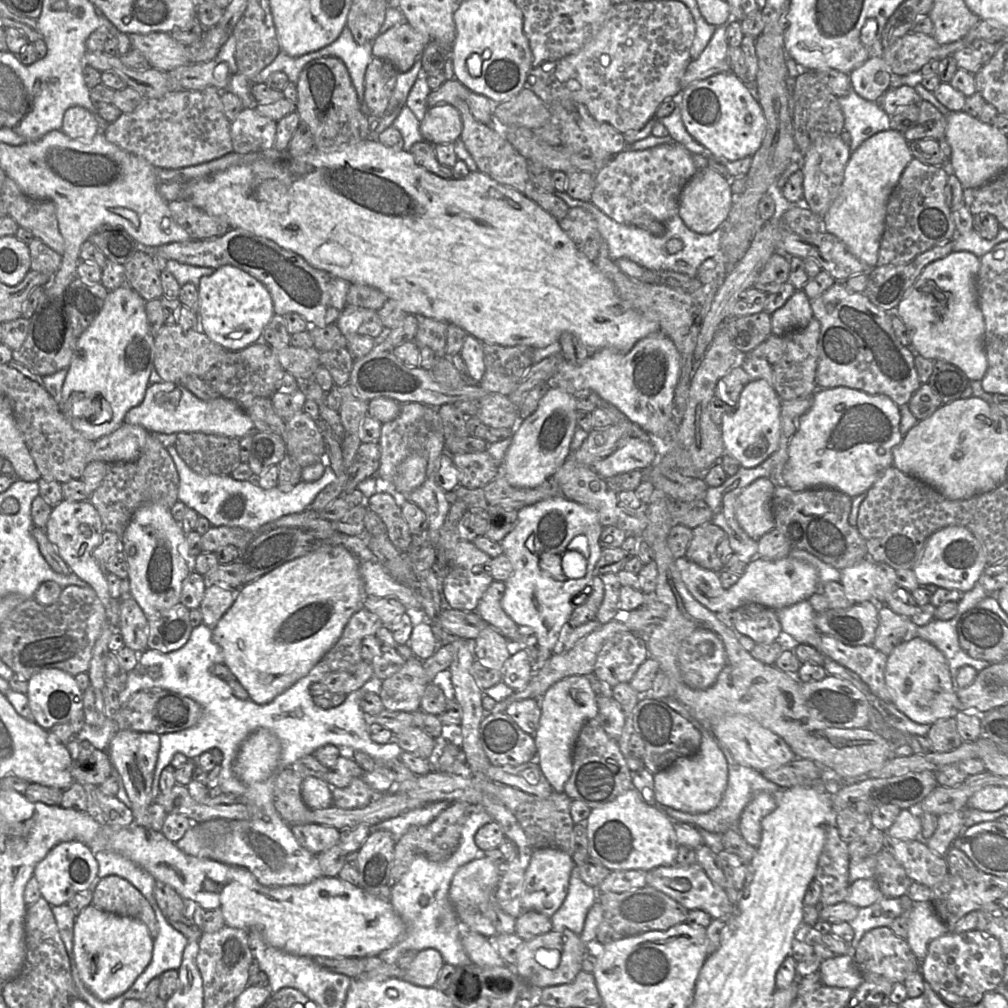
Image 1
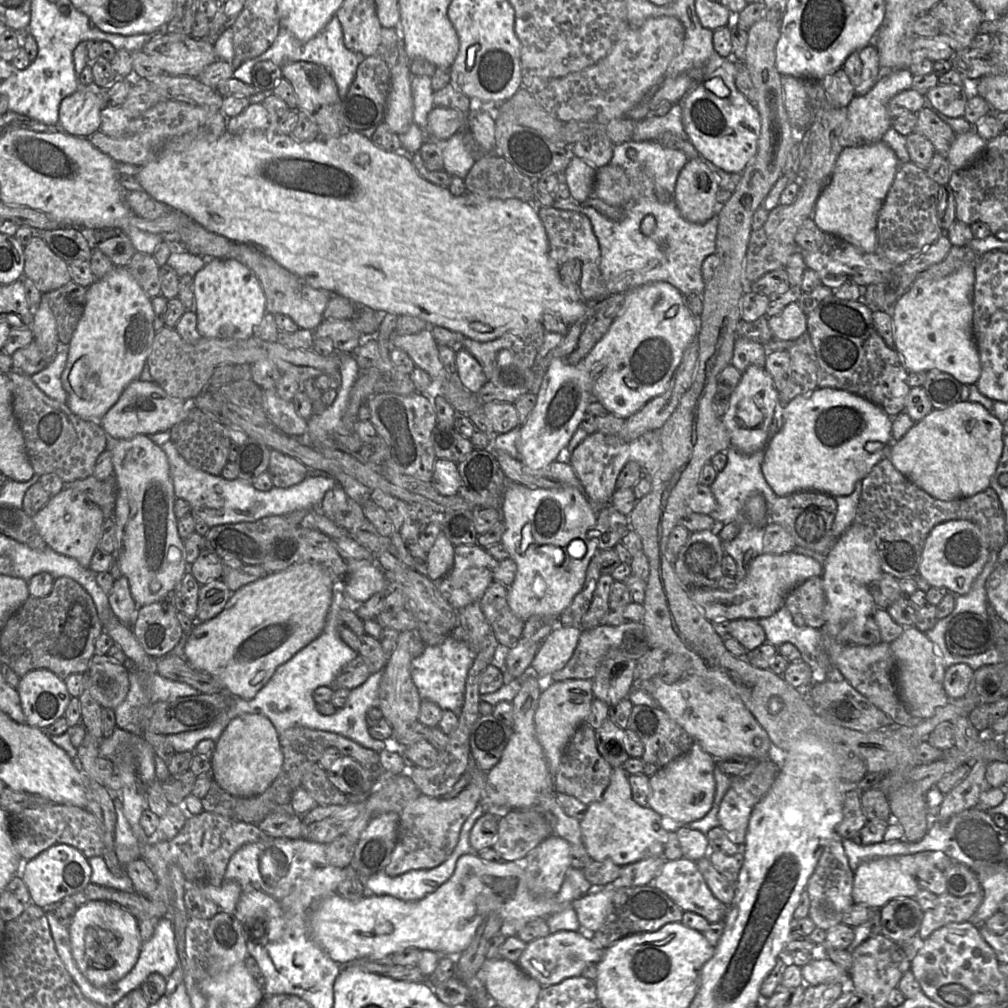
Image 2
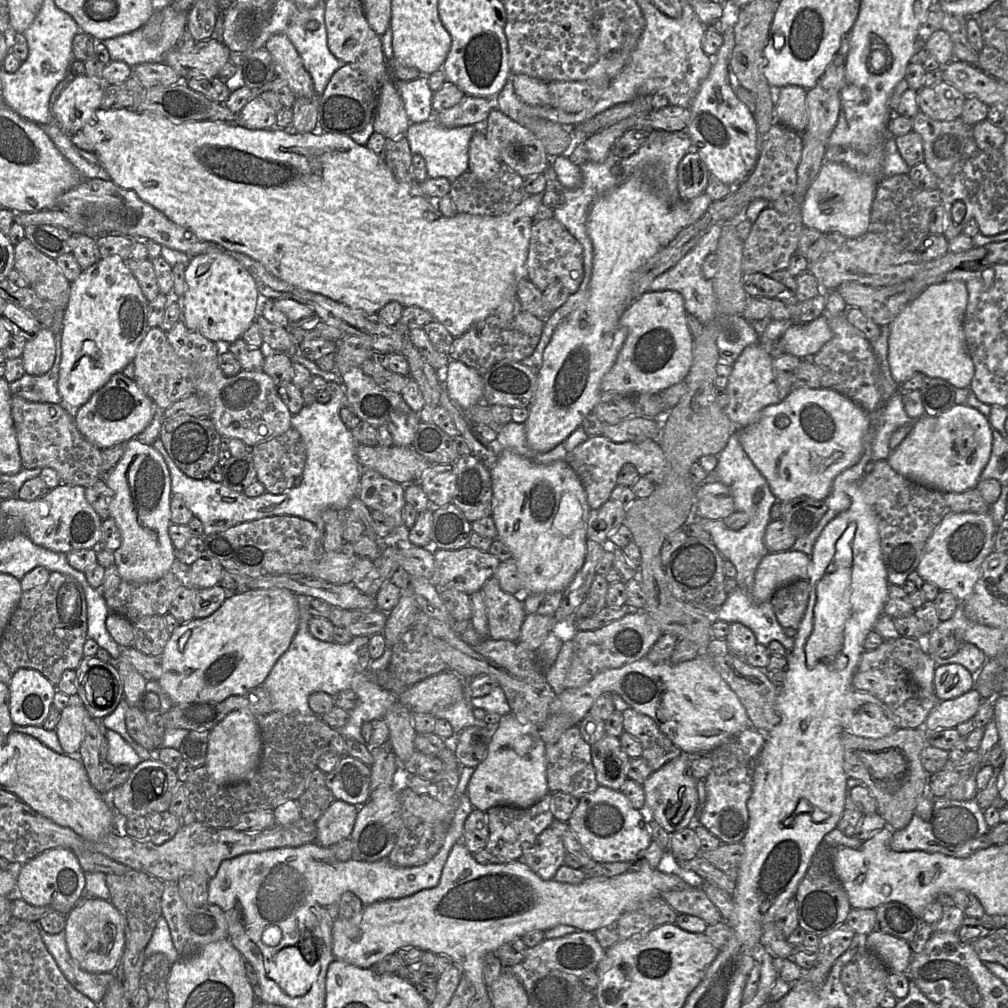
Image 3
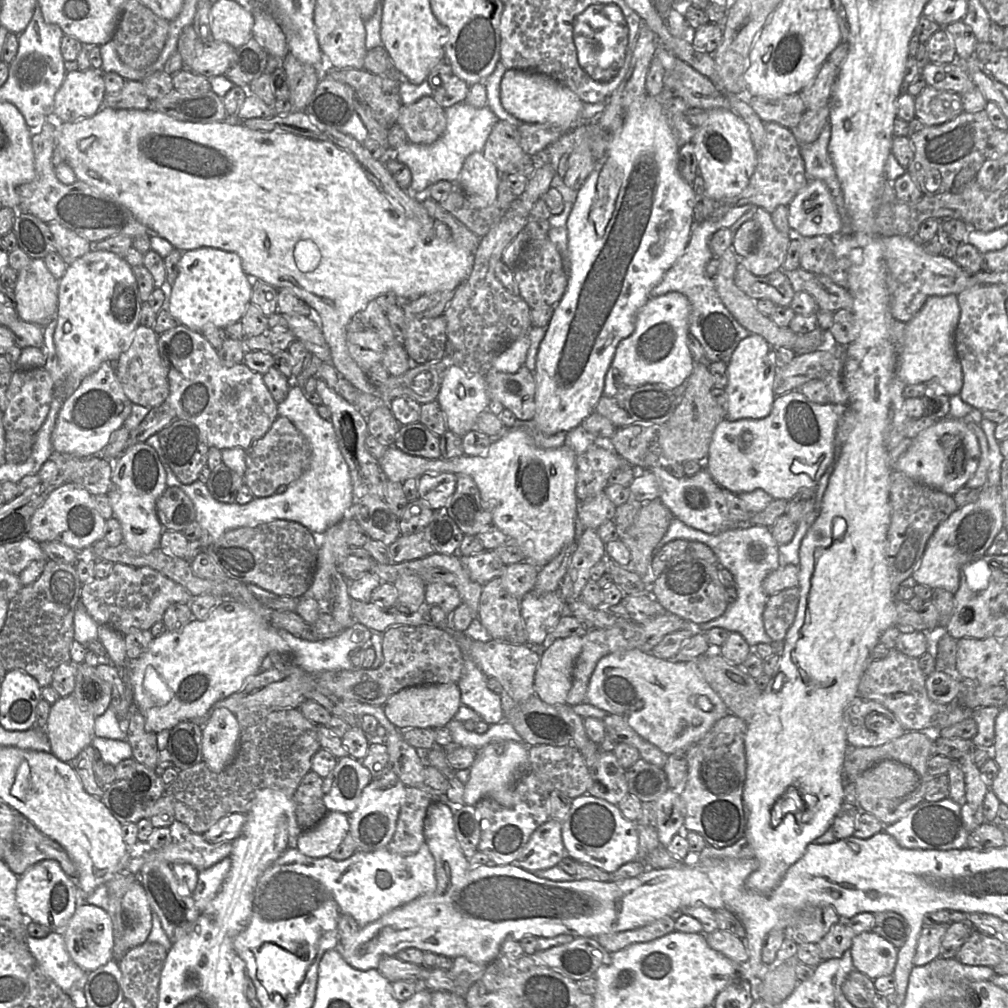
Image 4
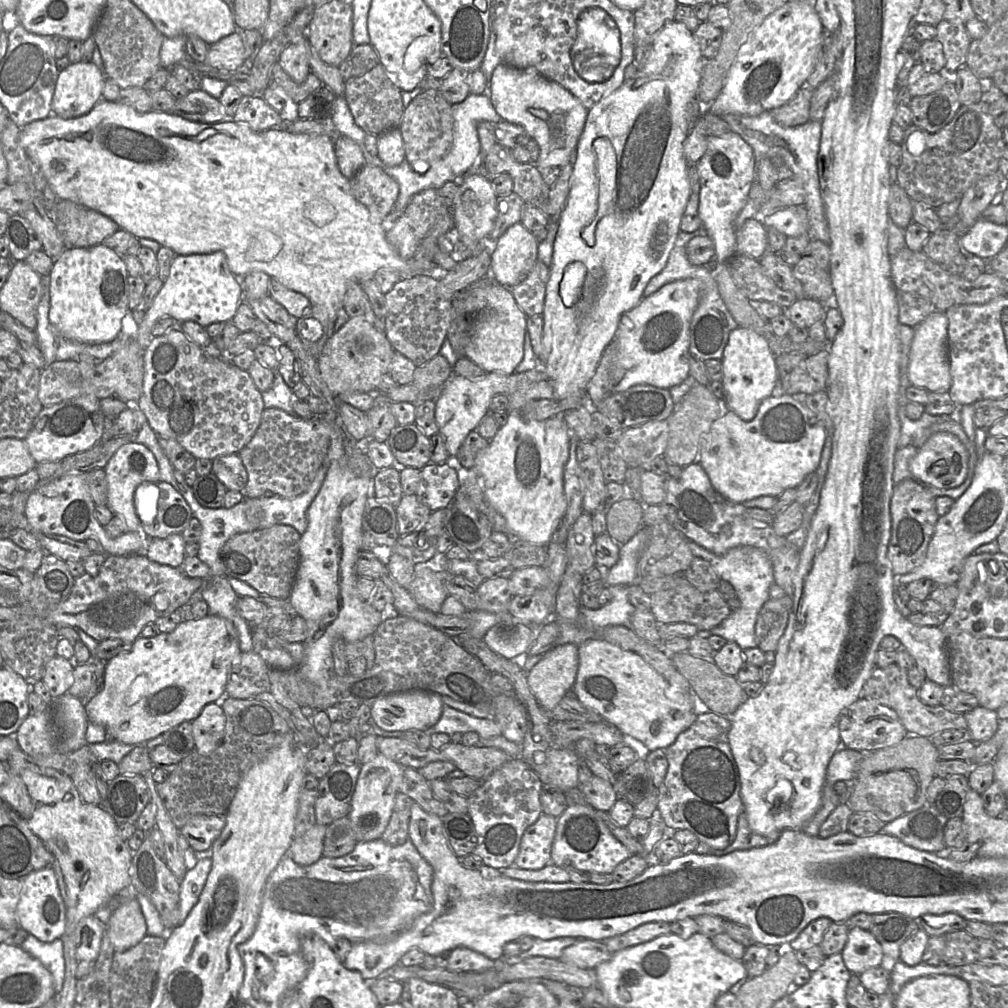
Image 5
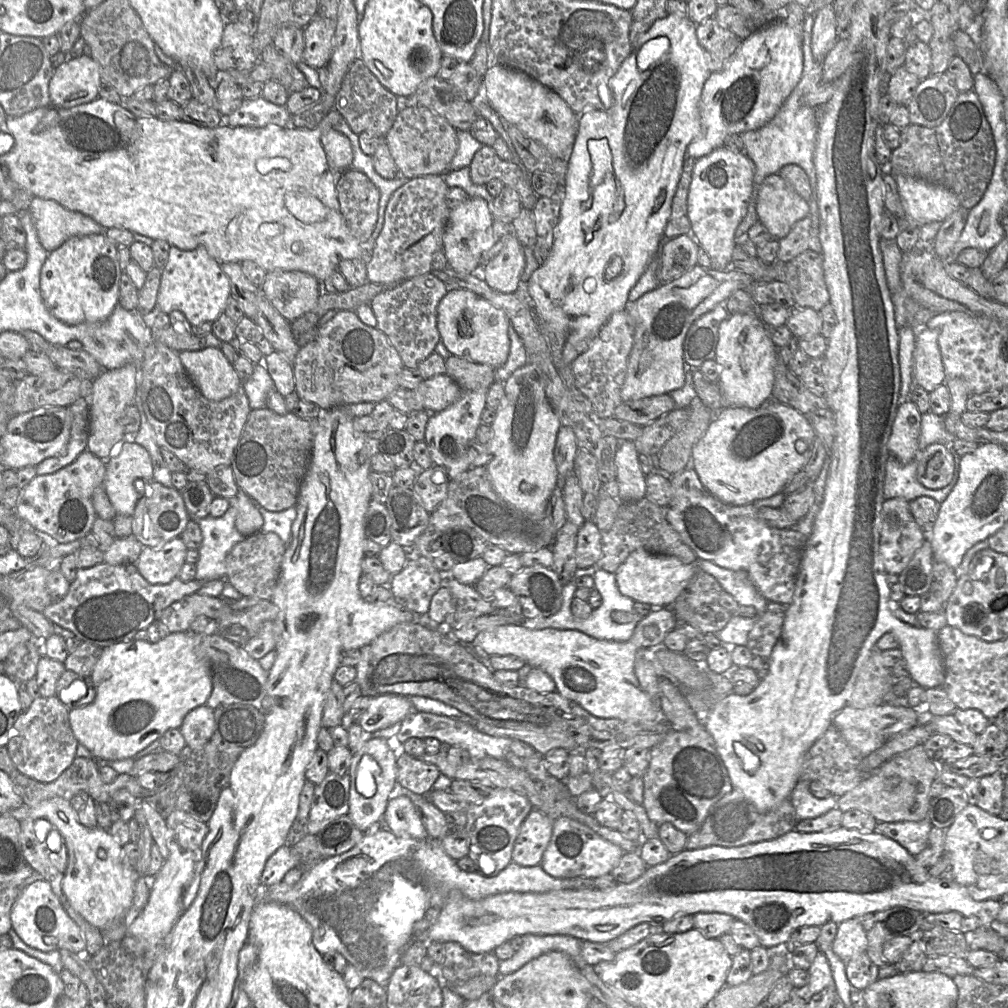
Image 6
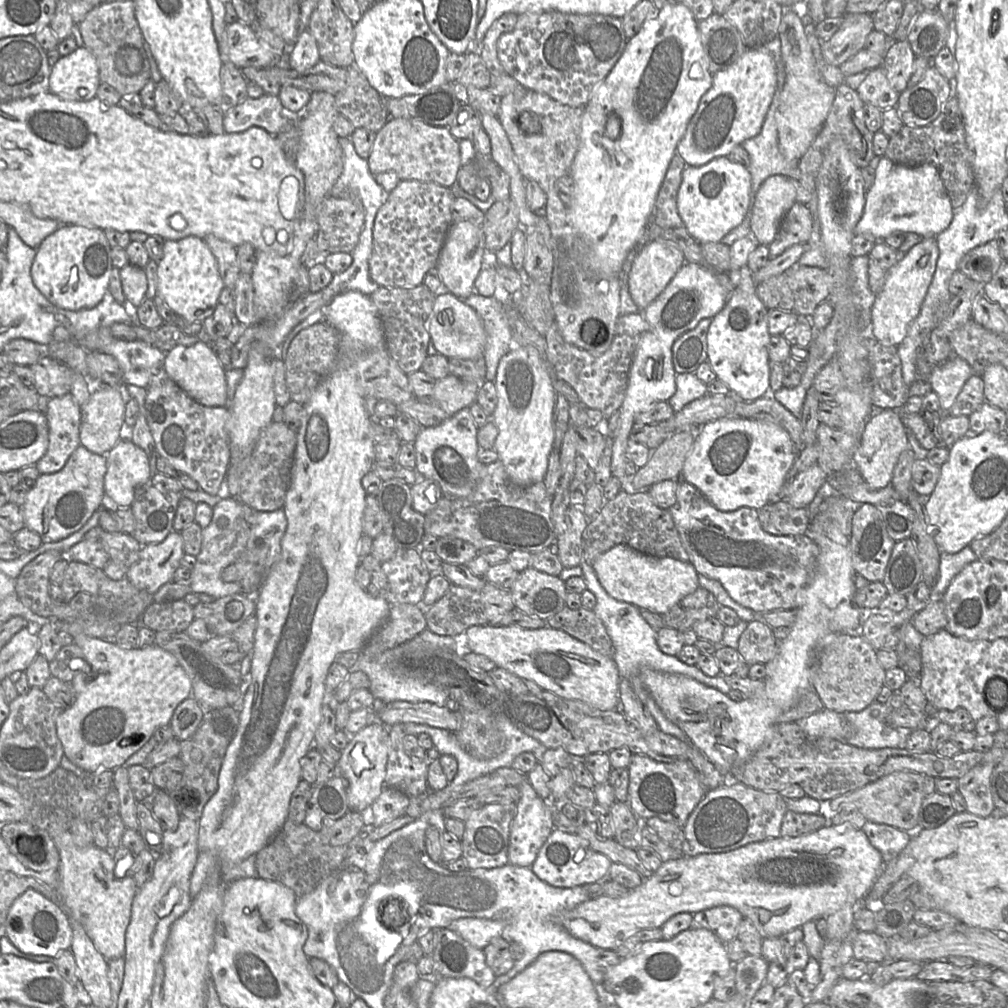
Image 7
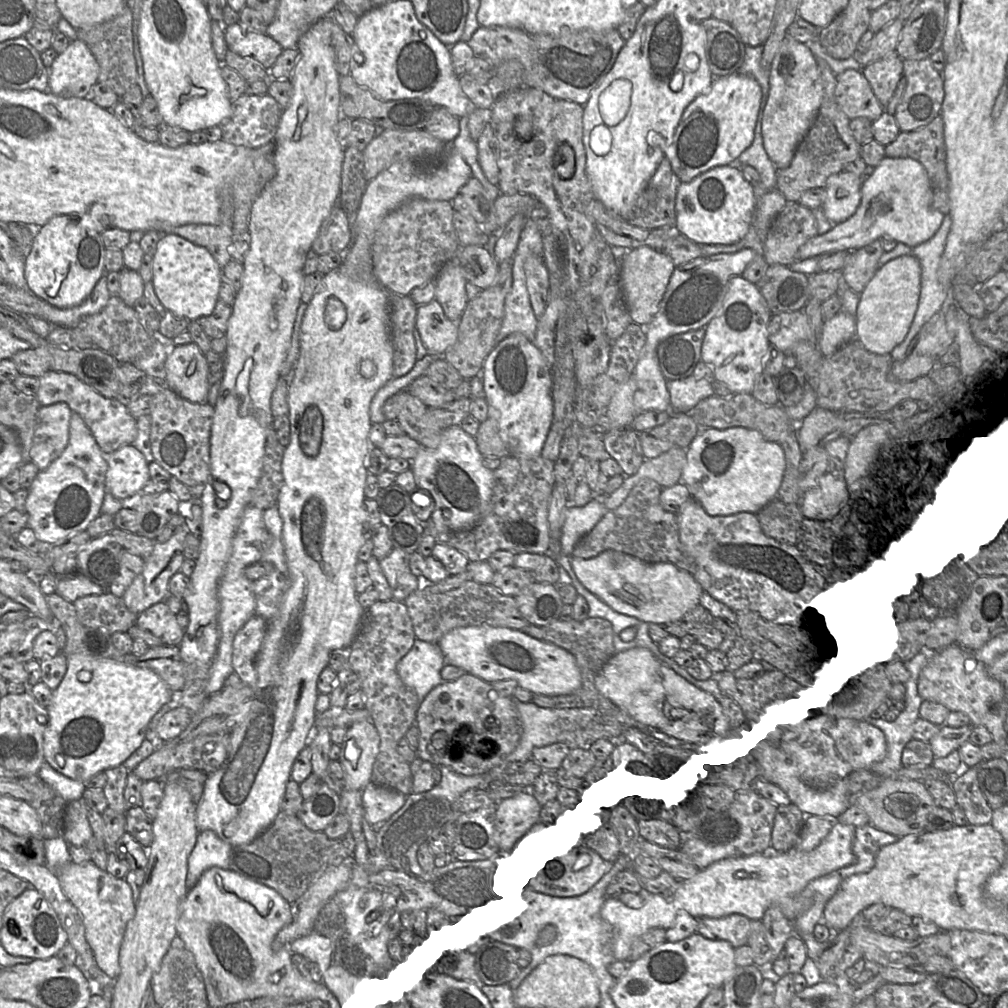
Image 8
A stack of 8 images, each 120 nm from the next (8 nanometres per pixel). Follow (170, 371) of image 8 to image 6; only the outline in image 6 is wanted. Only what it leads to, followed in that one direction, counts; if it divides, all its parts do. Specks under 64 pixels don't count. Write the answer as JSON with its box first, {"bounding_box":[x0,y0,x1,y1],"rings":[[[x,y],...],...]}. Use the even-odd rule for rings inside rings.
{"bounding_box":[179,348,242,401],"rings":[[[219,348],[179,352],[180,361],[200,393],[212,401],[235,394],[242,380]]]}

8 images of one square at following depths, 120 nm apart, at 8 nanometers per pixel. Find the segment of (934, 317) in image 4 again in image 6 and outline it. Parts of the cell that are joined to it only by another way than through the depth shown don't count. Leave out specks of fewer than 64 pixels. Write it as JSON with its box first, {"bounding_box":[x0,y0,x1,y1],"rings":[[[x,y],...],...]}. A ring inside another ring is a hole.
{"bounding_box":[912,327,947,393],"rings":[[[923,327],[918,330],[915,343],[912,377],[929,393],[947,379],[938,338],[938,330]]]}

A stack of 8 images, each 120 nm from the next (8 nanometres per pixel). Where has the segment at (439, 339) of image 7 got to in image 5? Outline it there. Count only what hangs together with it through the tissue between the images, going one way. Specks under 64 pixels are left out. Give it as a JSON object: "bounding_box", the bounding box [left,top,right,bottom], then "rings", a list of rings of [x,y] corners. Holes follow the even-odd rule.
{"bounding_box":[452,278,527,375],"rings":[[[483,278],[482,280],[479,280],[478,282],[470,285],[468,288],[466,288],[464,291],[461,291],[453,300],[452,300],[452,306],[455,299],[459,298],[462,295],[475,295],[476,299],[478,300],[484,300],[484,308],[476,312],[475,320],[473,322],[473,327],[468,339],[468,342],[464,348],[464,355],[471,359],[475,364],[477,364],[482,370],[484,370],[486,373],[501,373],[505,375],[511,375],[515,373],[515,370],[517,366],[521,363],[524,357],[524,341],[525,336],[527,333],[527,315],[523,312],[523,310],[519,307],[517,302],[512,296],[511,290],[509,288],[503,287],[496,282],[494,282],[491,278]]]}

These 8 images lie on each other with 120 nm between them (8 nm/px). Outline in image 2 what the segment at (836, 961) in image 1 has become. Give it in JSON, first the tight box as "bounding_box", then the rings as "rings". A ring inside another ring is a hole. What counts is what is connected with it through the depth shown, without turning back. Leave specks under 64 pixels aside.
{"bounding_box":[801,956,853,989],"rings":[[[815,956],[813,961],[801,967],[801,973],[806,985],[839,983],[853,989],[850,975],[826,956]]]}

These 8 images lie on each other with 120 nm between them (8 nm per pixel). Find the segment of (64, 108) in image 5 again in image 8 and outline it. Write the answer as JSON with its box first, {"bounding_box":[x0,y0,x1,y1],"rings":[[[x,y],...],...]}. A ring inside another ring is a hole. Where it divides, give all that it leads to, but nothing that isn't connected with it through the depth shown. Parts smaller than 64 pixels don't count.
{"bounding_box":[48,39,100,98],"rings":[[[81,39],[71,41],[48,69],[48,90],[61,97],[87,98],[100,74],[96,57]]]}

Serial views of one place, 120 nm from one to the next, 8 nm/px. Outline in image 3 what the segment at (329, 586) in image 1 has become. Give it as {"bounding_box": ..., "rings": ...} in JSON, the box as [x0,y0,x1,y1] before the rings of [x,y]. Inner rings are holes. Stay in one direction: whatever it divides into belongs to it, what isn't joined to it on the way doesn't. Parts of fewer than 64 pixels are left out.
{"bounding_box":[158,588,299,704],"rings":[[[258,588],[251,589],[243,593],[229,595],[223,604],[210,616],[205,618],[193,618],[192,620],[181,624],[171,636],[160,655],[162,664],[162,674],[158,679],[159,685],[168,694],[174,704],[189,702],[220,702],[229,696],[241,695],[247,691],[263,684],[270,670],[278,658],[288,649],[298,628],[299,610],[296,594],[286,588]]]}

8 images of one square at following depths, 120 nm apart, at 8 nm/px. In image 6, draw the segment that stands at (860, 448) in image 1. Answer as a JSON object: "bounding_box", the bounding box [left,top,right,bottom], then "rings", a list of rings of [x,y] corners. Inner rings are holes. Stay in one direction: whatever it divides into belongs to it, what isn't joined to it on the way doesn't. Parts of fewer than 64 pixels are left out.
{"bounding_box":[691,400,816,506],"rings":[[[770,400],[758,408],[726,407],[714,417],[692,449],[691,467],[703,486],[721,502],[741,506],[771,497],[782,492],[785,485],[810,458],[816,432],[806,415],[776,400]]]}

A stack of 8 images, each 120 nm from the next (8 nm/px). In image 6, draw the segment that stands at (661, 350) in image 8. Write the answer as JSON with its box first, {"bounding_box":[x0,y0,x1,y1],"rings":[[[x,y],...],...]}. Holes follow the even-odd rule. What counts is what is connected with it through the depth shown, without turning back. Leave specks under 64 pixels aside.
{"bounding_box":[683,303,729,369],"rings":[[[723,303],[693,322],[683,343],[686,366],[697,369],[704,361],[715,358],[719,326],[729,315]]]}

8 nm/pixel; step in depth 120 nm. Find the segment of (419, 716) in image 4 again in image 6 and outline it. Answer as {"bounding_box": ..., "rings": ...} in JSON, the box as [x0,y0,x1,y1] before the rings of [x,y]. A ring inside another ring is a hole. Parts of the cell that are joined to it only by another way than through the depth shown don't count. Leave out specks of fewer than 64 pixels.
{"bounding_box":[358,694,416,734],"rings":[[[383,694],[372,697],[371,703],[358,724],[369,734],[401,723],[416,712],[408,697],[398,694]]]}

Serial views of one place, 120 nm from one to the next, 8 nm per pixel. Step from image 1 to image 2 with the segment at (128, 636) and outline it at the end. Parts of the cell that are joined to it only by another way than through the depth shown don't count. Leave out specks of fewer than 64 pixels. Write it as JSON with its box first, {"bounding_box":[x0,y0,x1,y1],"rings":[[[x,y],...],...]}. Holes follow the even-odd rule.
{"bounding_box":[108,575,139,627],"rings":[[[122,575],[115,579],[108,593],[108,602],[114,615],[126,626],[133,627],[138,618],[139,608],[135,603],[127,578]]]}

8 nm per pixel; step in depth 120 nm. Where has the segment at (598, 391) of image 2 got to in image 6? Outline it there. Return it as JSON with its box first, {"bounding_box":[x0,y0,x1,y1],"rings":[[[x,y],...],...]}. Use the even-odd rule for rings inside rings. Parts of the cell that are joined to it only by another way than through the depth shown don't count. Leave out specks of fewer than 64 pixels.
{"bounding_box":[622,265,757,401],"rings":[[[695,265],[676,279],[642,295],[626,309],[634,323],[634,342],[628,358],[622,401],[670,393],[685,383],[683,343],[693,322],[725,303],[736,290],[747,290],[757,280],[740,270],[708,269]]]}

